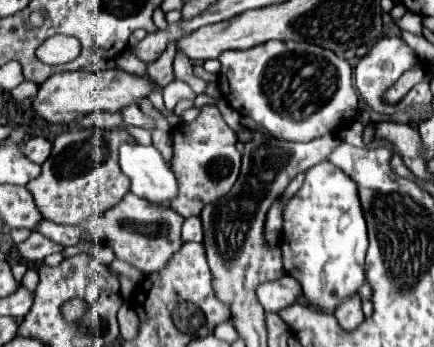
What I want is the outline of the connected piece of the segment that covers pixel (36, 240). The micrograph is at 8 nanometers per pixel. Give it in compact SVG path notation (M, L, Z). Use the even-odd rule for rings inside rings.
M32 232L30 234L30 238L28 240L24 240L24 242L20 242L18 246L18 252L20 252L20 256L22 258L26 258L26 260L32 260L32 262L40 262L40 260L44 260L46 256L50 256L50 254L54 254L54 252L62 252L64 250L64 246L62 244L56 244L56 242L52 242L50 238L46 238L44 234L36 234L36 232Z

